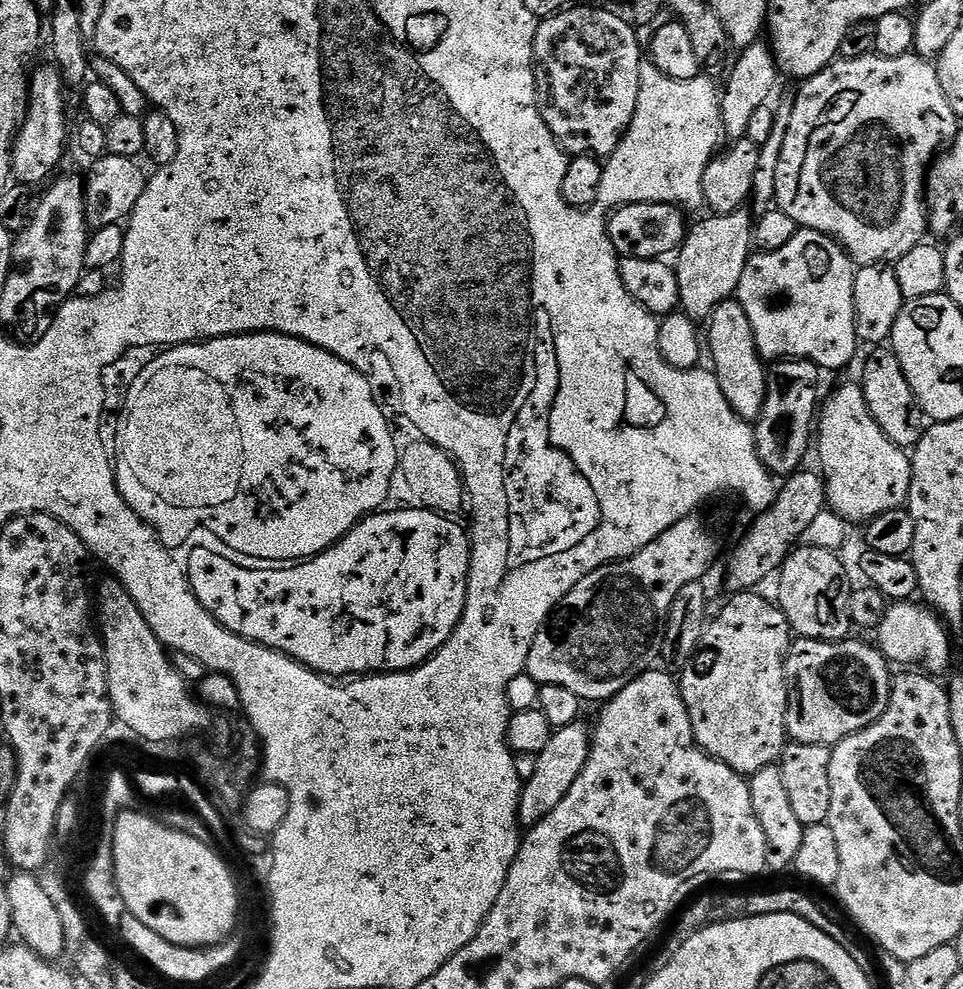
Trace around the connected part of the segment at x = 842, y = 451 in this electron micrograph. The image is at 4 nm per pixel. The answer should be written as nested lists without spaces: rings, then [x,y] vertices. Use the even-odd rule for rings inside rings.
[[[859,383],[844,384],[825,404],[823,401],[818,412],[818,444],[819,440],[818,468],[824,478],[824,489],[828,491],[827,507],[836,512],[845,522],[863,525],[876,516],[907,505],[912,477],[912,461],[909,453],[894,442],[890,442],[886,434],[882,434],[882,426],[874,422],[870,414],[870,406],[866,406],[863,387]]]

